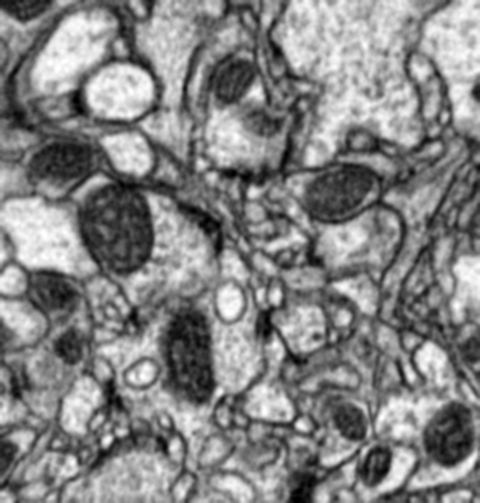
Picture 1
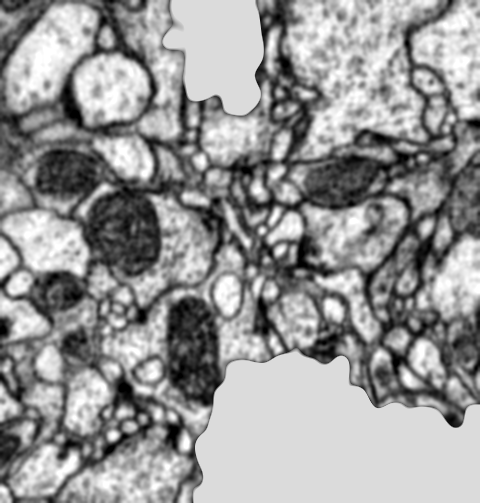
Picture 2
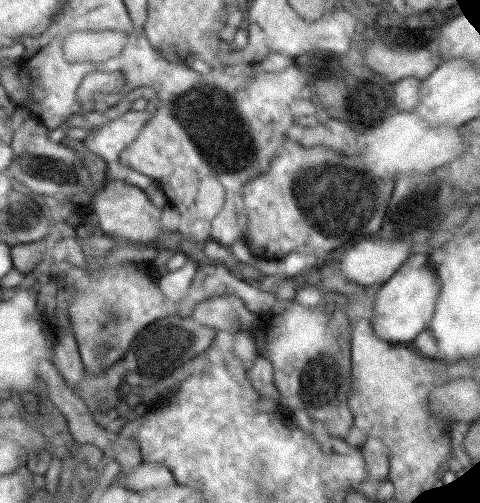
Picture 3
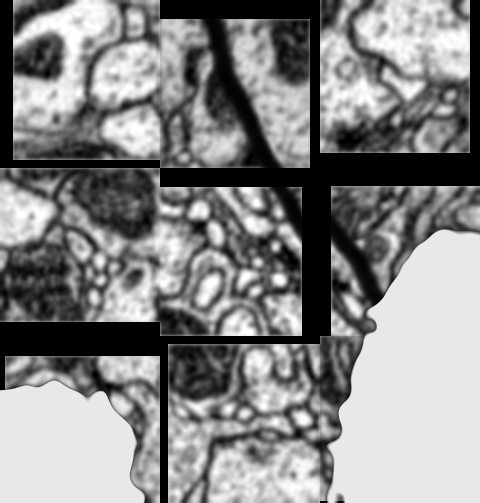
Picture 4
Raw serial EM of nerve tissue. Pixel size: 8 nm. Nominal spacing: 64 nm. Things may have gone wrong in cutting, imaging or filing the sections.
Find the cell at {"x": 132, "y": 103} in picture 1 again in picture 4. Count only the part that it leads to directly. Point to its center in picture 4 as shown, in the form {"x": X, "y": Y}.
{"x": 131, "y": 72}

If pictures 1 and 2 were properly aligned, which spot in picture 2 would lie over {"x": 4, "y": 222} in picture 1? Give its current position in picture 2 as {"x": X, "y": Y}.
{"x": 17, "y": 233}

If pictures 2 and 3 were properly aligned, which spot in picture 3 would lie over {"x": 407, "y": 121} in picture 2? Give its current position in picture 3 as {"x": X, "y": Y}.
{"x": 150, "y": 436}

